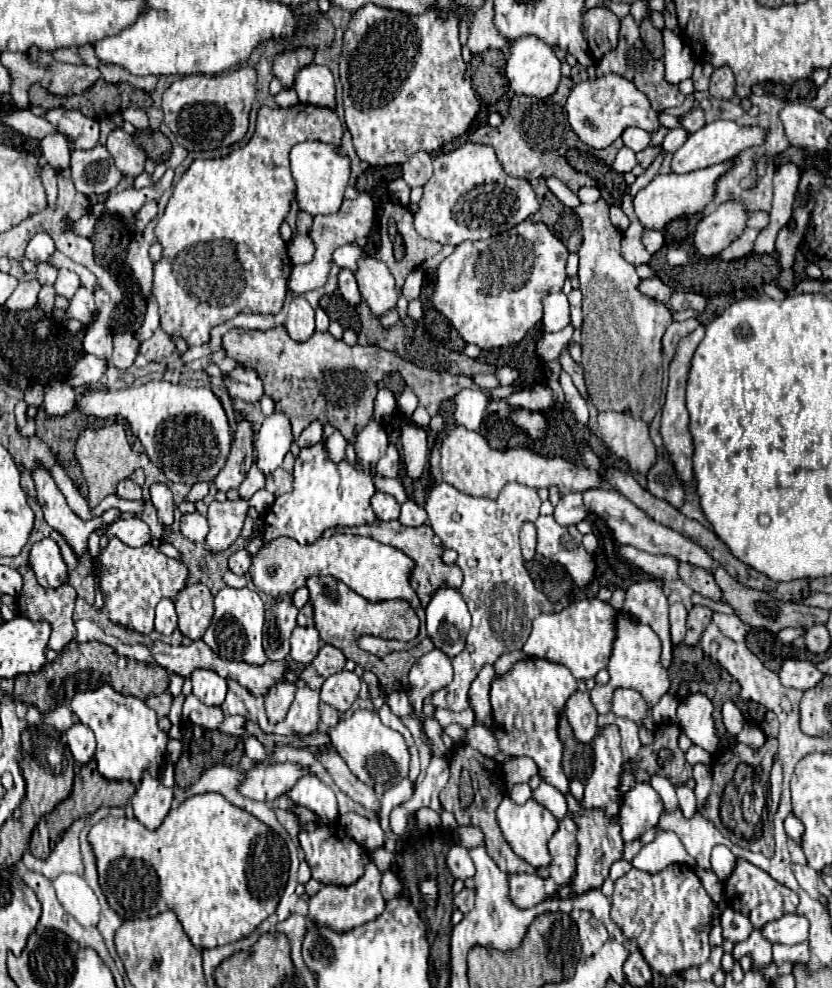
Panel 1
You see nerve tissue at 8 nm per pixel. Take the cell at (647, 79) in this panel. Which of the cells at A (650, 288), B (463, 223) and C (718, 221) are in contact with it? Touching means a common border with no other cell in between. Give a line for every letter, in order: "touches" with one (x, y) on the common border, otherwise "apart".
A: apart
B: apart
C: apart

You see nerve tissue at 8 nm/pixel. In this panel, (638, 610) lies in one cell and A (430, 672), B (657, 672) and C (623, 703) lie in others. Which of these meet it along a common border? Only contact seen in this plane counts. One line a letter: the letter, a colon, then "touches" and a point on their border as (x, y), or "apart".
A: apart
B: touches (653, 630)
C: apart

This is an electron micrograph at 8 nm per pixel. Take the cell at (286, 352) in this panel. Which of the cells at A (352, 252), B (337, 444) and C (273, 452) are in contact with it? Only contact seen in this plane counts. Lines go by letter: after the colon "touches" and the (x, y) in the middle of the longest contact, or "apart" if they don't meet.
A: apart
B: touches (342, 435)
C: touches (288, 421)

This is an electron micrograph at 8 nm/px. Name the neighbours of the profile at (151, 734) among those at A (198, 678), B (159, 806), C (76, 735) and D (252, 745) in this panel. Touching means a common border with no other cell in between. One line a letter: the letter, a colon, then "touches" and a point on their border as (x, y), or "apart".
A: apart
B: touches (141, 778)
C: touches (92, 733)
D: apart

